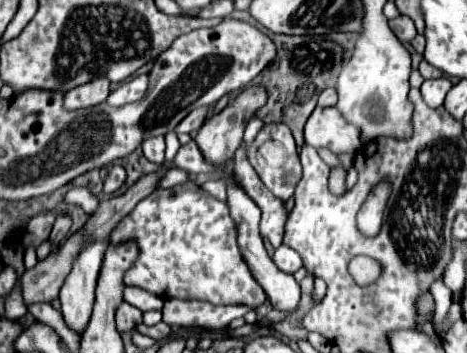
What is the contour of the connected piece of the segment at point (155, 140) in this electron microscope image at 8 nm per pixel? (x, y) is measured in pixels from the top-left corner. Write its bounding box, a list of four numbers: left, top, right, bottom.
[142,136,164,164]

